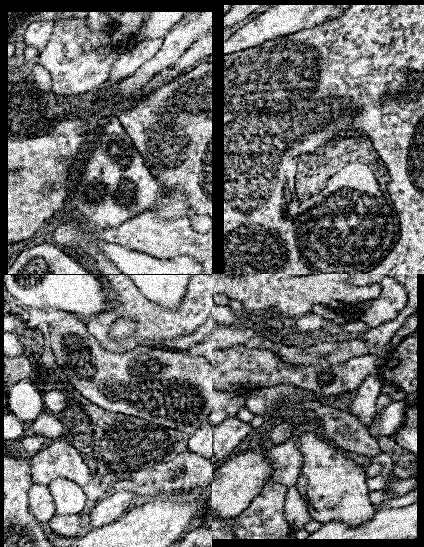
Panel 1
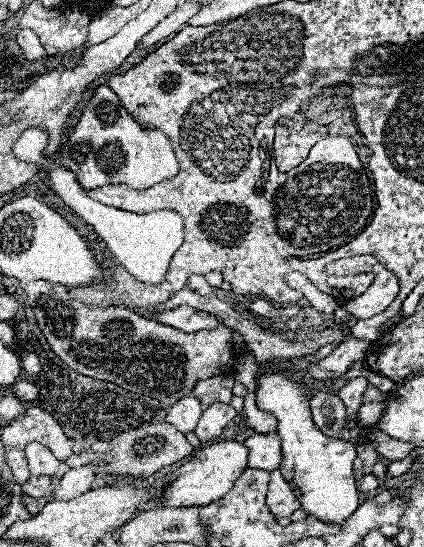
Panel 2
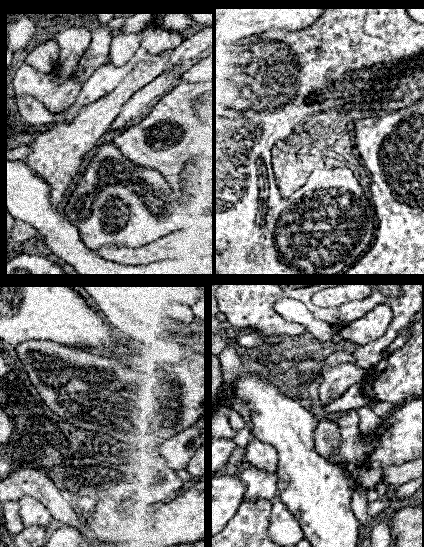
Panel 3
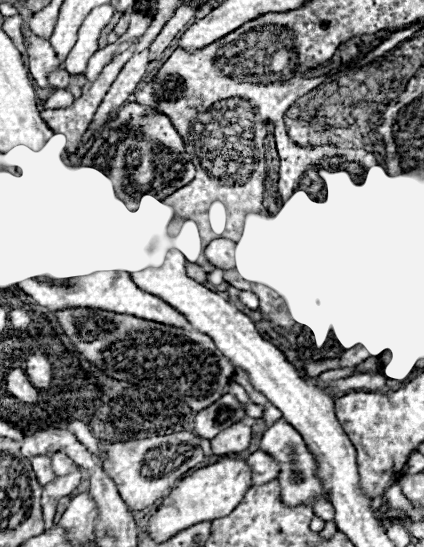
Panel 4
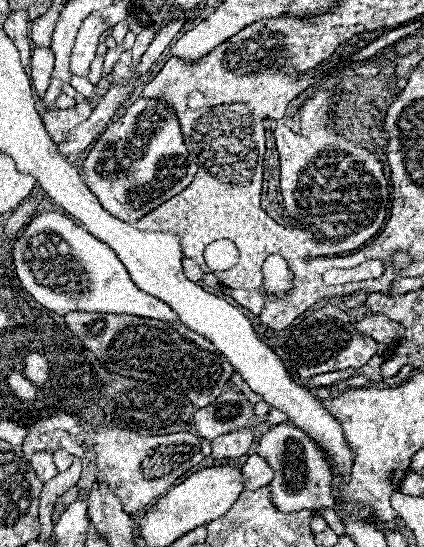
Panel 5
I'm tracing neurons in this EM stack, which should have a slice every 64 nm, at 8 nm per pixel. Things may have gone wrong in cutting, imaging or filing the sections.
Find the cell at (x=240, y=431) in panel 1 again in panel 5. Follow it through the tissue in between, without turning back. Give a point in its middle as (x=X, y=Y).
(x=231, y=447)

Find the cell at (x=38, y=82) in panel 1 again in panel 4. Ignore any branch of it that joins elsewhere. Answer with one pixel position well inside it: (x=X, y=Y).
(x=59, y=79)

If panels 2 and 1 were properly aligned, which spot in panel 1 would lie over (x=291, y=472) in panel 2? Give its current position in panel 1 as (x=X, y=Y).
(x=305, y=487)

